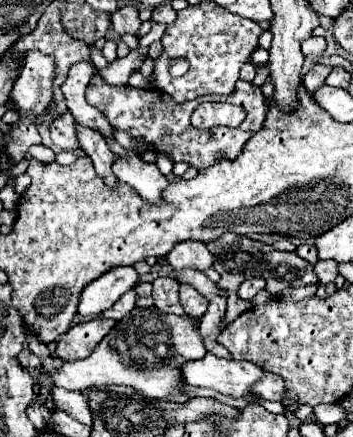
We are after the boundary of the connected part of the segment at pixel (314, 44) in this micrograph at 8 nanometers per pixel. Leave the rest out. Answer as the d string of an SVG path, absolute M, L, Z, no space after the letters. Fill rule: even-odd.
M311 37L303 41L301 49L303 49L303 55L321 55L327 49L327 41L325 37Z

